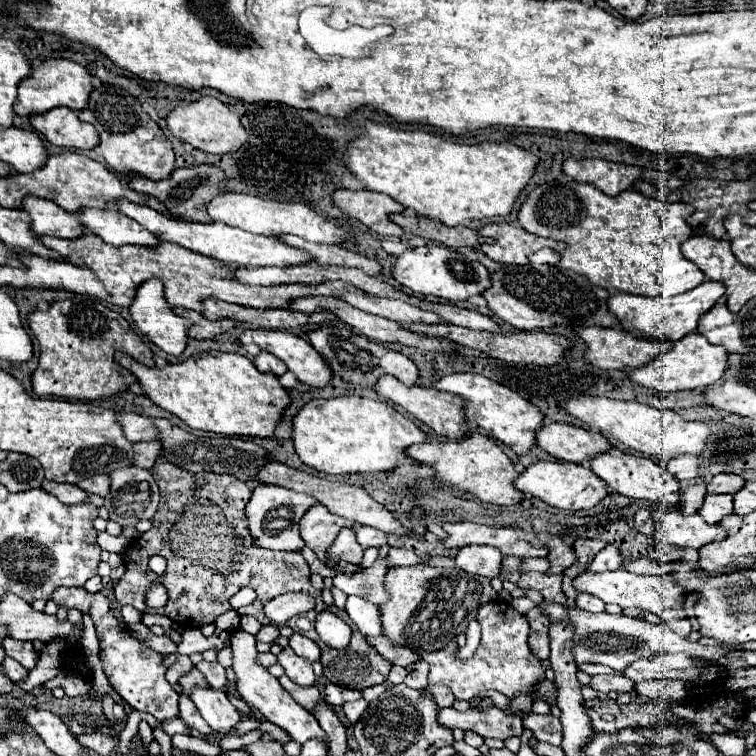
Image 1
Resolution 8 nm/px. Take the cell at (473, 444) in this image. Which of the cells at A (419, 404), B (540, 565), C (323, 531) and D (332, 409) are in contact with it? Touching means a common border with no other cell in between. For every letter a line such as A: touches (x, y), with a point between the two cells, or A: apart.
A: touches (462, 438)
B: apart
C: apart
D: touches (410, 446)

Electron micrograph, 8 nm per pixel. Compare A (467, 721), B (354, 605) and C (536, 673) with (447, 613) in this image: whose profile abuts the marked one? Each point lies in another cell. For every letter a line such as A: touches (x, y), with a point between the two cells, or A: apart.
A: apart
B: touches (380, 620)
C: touches (437, 650)

